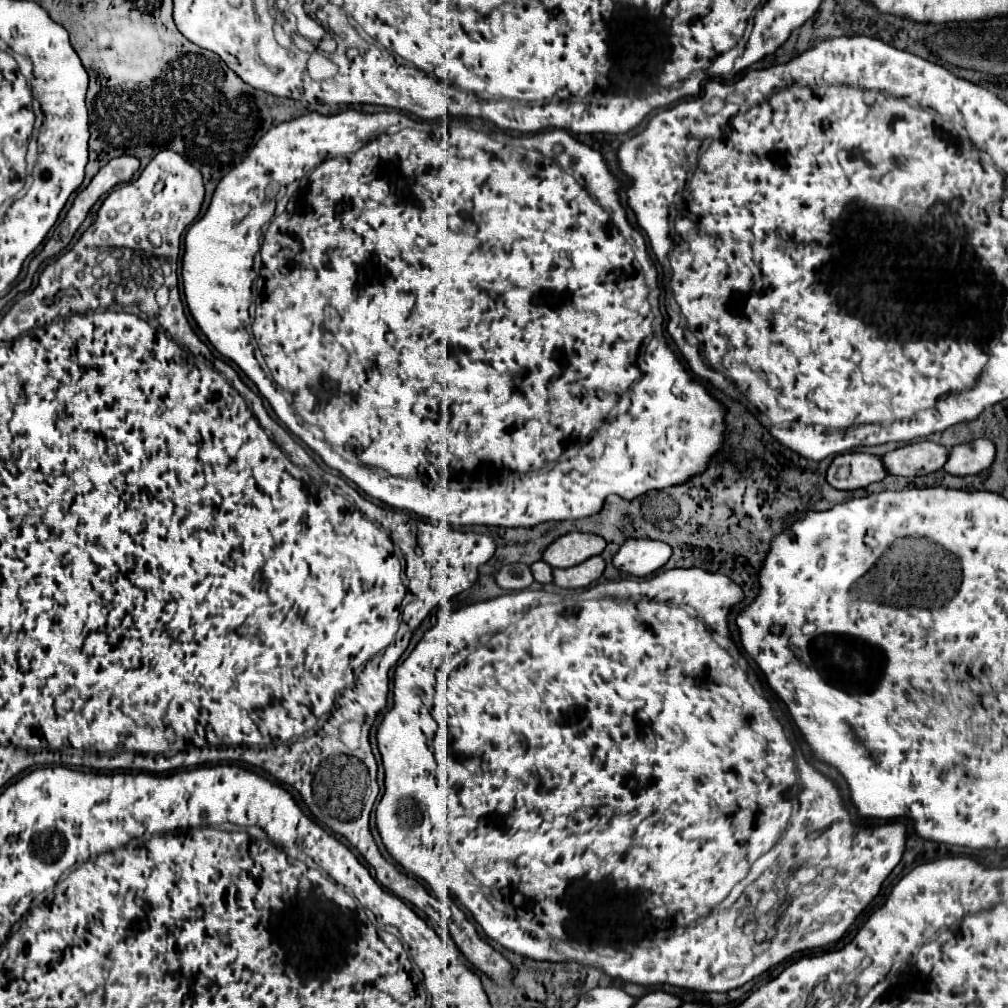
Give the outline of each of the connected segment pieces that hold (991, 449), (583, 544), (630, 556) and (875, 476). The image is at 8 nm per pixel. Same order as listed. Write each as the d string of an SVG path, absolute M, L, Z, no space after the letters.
M976 439L964 445L956 445L948 451L948 461L942 467L950 475L976 475L984 469L988 469L994 461L996 447L988 439Z
M566 533L548 545L544 551L544 561L552 567L574 567L582 561L600 555L606 547L606 541L594 533Z
M626 539L618 549L618 553L614 555L612 563L616 569L624 573L646 577L664 567L668 559L670 559L670 547L662 541Z
M844 453L834 457L832 465L828 467L826 481L834 489L854 491L864 489L870 483L882 481L886 477L884 467L880 467L880 457L868 453Z

